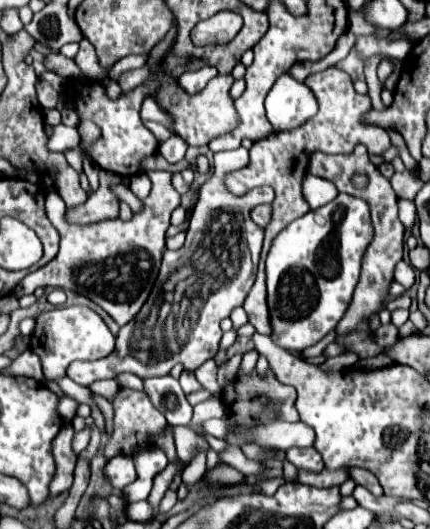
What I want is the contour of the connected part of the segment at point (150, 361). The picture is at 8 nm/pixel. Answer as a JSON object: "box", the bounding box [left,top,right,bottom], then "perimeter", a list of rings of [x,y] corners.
{"box":[67,147,275,387],"perimeter":[[[243,147],[215,153],[215,167],[201,187],[185,245],[177,251],[163,253],[151,297],[141,311],[119,329],[115,349],[99,361],[71,363],[67,369],[69,379],[89,387],[97,379],[111,379],[123,371],[137,377],[159,377],[167,375],[175,363],[183,363],[185,369],[195,371],[215,357],[223,335],[219,329],[221,319],[243,305],[257,275],[263,229],[251,221],[249,211],[259,203],[271,203],[275,199],[271,187],[253,187],[247,195],[231,195],[225,187],[225,179],[219,179],[243,169],[247,159],[249,151]]]}

